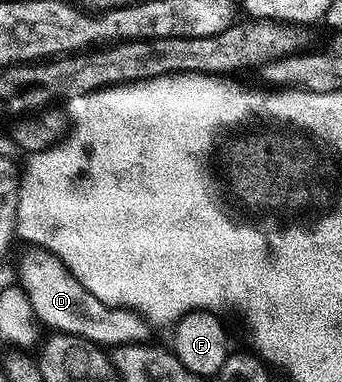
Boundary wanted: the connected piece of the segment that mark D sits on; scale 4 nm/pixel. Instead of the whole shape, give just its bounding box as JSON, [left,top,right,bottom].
[18,248,150,348]

